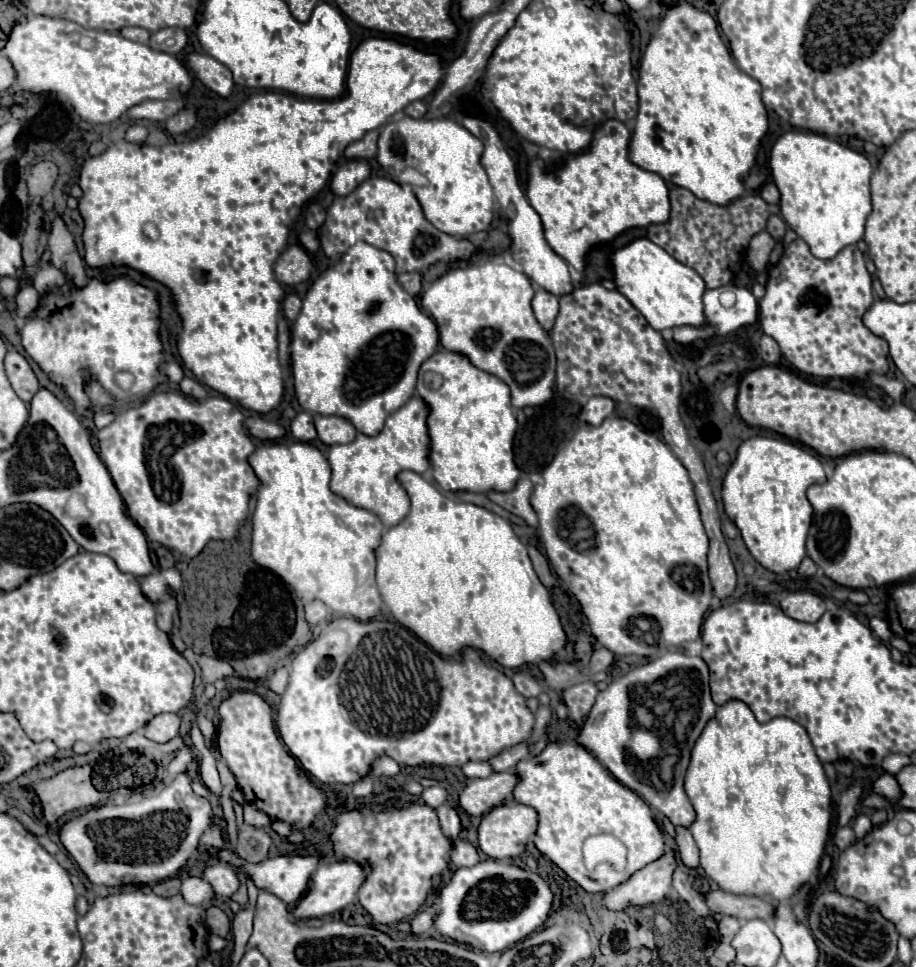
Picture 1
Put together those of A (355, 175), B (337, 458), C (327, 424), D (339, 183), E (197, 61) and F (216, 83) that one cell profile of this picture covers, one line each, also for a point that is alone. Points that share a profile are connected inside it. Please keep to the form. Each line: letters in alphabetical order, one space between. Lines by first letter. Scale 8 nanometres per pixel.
A D
B
C
E F

